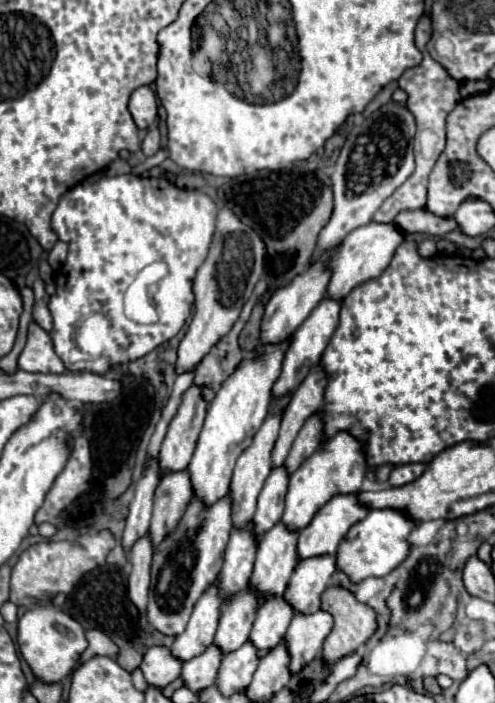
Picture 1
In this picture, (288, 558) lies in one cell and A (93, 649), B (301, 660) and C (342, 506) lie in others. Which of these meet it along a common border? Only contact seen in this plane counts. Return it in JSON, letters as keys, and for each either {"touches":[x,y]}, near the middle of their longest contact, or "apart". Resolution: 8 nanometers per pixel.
{"A":"apart","B":"apart","C":{"touches":[295,547]}}

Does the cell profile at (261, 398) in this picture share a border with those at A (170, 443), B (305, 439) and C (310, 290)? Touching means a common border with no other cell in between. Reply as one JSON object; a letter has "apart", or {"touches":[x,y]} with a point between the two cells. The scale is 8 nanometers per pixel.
{"A":{"touches":[198,437]},"B":"apart","C":{"touches":[274,344]}}

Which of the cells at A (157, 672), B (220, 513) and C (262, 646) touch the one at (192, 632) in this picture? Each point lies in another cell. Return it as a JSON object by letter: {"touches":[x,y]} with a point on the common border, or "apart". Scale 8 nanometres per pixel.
{"A":{"touches":[173,656]},"B":{"touches":[192,610]},"C":"apart"}

